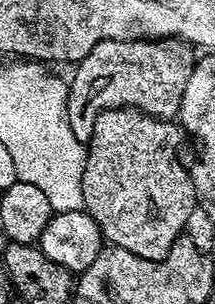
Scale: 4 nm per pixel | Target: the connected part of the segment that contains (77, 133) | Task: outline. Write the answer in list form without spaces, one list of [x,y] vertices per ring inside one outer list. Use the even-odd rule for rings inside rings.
[[[174,37],[101,41],[93,45],[87,56],[74,64],[75,76],[69,79],[67,112],[73,137],[85,145],[90,143],[97,117],[114,107],[134,107],[155,119],[174,120],[196,62],[194,46]]]

